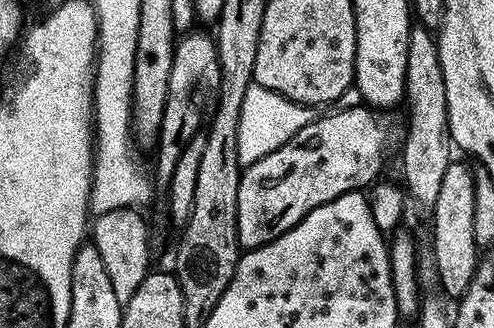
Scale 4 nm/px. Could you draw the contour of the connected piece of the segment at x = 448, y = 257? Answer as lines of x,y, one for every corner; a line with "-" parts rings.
453,161
448,164
446,177
442,177
442,189
438,201
430,209
432,215
432,256
436,262
438,287
459,301
466,293
474,277
478,262
478,248
474,241
474,205
476,204
476,177
473,168
464,163

